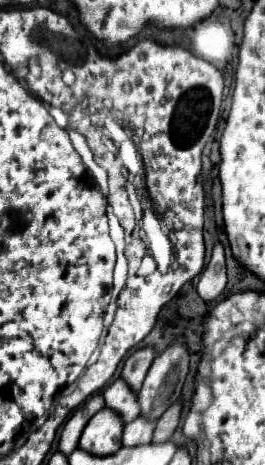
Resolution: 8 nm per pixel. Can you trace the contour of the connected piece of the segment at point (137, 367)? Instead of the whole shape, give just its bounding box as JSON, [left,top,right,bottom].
[121,346,155,390]

